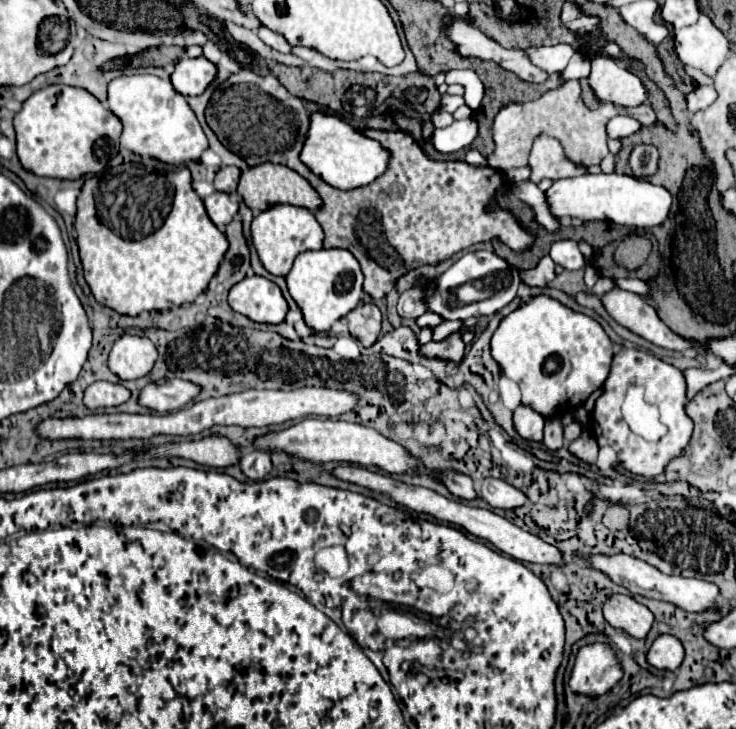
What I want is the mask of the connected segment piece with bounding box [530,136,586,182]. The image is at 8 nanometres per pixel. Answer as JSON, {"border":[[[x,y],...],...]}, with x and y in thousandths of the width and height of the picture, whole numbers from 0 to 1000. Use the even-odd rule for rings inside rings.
{"border":[[[734,187],[734,192],[728,192],[728,198],[726,198],[726,228],[720,236],[723,250],[734,250],[739,244],[745,244],[745,247],[777,244],[777,241],[788,241],[796,236],[796,230],[777,225],[774,219],[766,219],[764,206],[739,203],[739,200],[750,200],[742,195],[745,195],[745,187]],[[750,209],[761,209],[761,214],[753,214]]]}

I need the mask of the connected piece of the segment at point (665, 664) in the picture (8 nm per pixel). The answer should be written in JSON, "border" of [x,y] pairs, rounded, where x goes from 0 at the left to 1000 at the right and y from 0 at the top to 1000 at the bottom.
{"border":[[[894,872],[886,881],[886,886],[878,897],[878,905],[883,914],[889,914],[894,919],[918,922],[929,905],[929,889],[927,889],[924,878],[918,878],[916,872]]]}

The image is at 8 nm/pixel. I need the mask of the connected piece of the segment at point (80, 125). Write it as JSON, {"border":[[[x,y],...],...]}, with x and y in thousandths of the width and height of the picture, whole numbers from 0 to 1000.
{"border":[[[63,118],[49,123],[30,145],[30,151],[19,159],[22,176],[22,195],[24,195],[24,217],[30,230],[63,244],[82,244],[82,247],[106,247],[114,239],[136,239],[144,225],[149,222],[152,211],[160,209],[160,189],[166,181],[163,165],[136,143],[122,126],[98,118]]]}

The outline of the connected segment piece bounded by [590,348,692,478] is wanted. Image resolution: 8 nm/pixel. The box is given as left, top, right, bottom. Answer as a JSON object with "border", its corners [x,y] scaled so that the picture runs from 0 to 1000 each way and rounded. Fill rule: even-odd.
{"border":[[[851,477],[845,486],[834,488],[834,494],[832,494],[829,516],[821,524],[821,538],[810,549],[810,557],[807,557],[807,565],[804,565],[802,595],[810,601],[810,606],[815,612],[829,612],[837,620],[840,636],[845,642],[856,645],[859,650],[875,653],[875,656],[889,656],[889,653],[902,647],[902,642],[908,639],[908,634],[913,628],[927,626],[929,615],[938,606],[940,576],[929,565],[929,554],[932,554],[932,524],[929,524],[927,510],[918,502],[905,499],[905,497],[899,497],[897,491],[891,491],[880,483]],[[859,527],[872,527],[875,535],[878,535],[878,549],[897,560],[897,579],[905,584],[902,601],[897,601],[891,606],[880,606],[880,604],[864,598],[851,584],[845,565],[842,565],[842,557],[848,551],[851,532],[859,529]]]}

